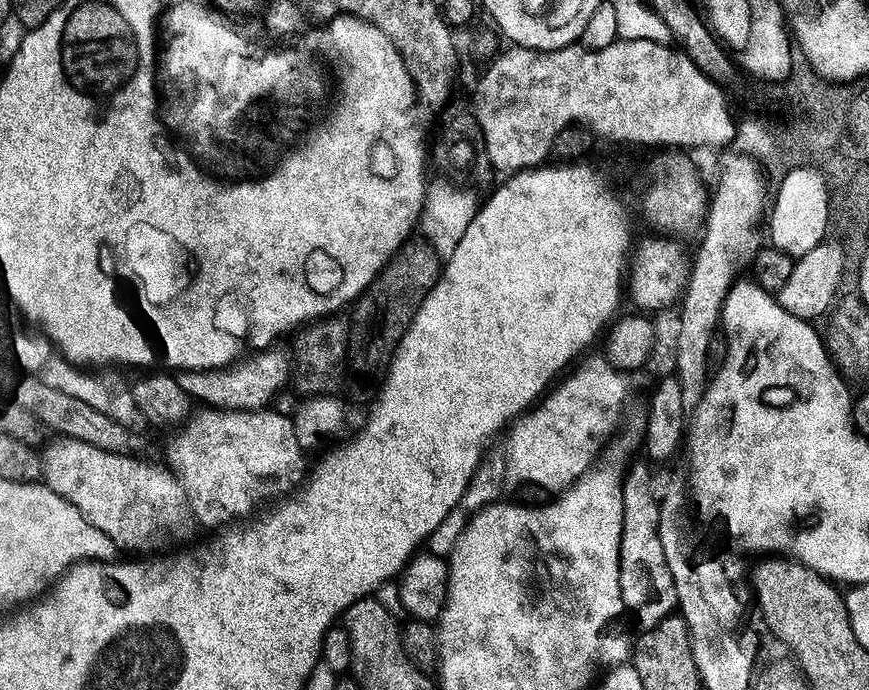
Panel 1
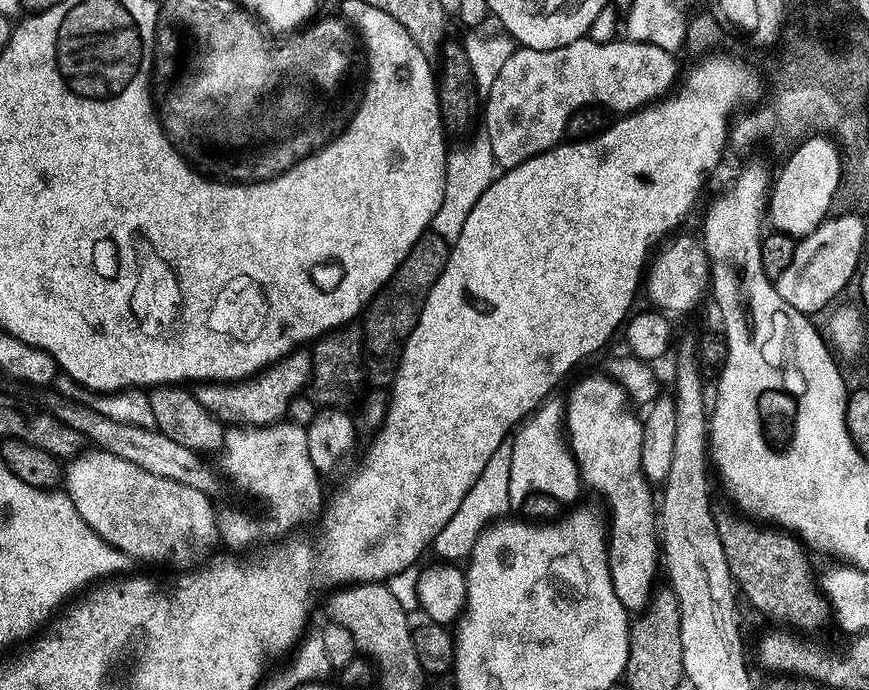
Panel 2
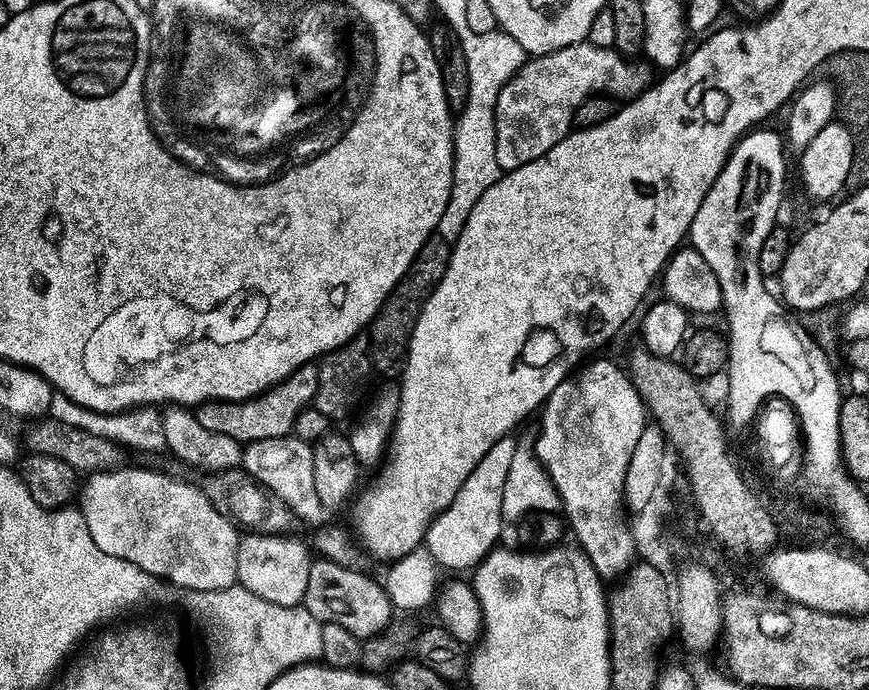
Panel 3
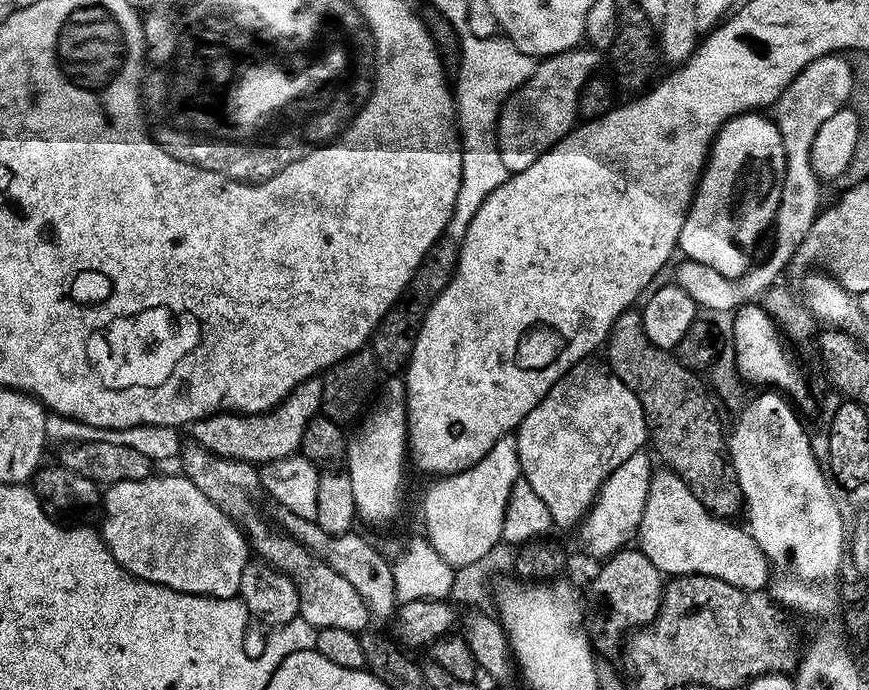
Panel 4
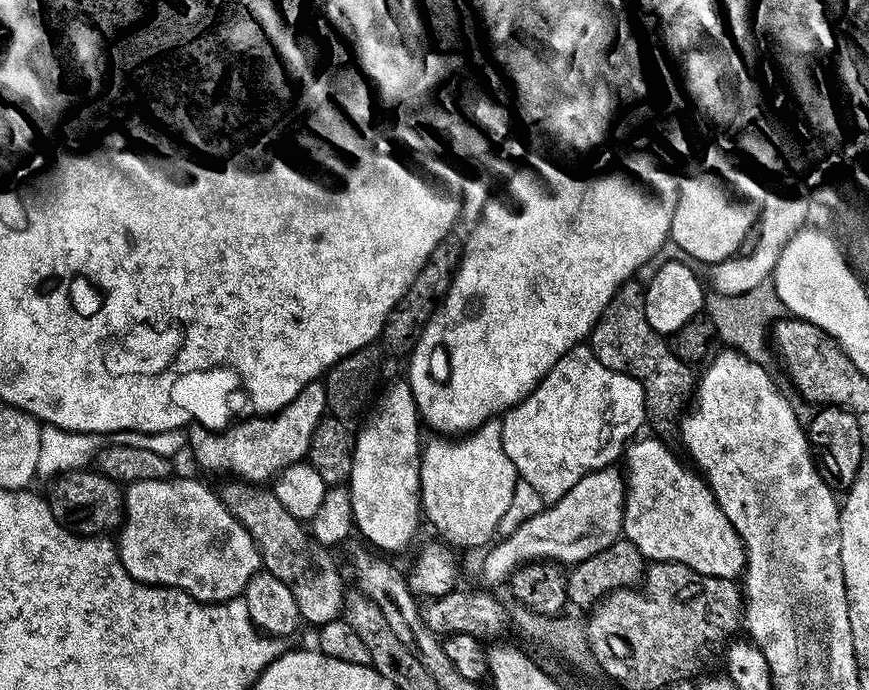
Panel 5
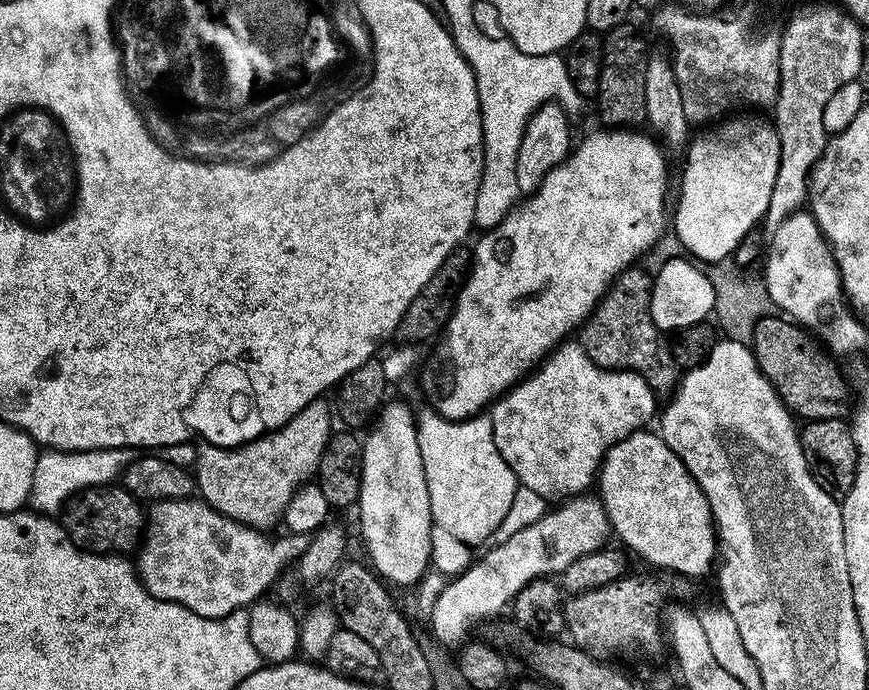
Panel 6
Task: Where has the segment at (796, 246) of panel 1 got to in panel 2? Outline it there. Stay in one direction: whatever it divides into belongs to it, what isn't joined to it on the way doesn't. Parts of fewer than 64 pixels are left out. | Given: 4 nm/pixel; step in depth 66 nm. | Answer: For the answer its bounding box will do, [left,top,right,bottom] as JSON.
[766,134,842,240]

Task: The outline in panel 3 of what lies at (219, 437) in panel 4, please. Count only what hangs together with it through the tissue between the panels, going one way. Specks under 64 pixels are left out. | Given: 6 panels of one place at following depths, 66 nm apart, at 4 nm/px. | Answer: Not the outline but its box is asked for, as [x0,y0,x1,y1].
[198,363,318,446]

